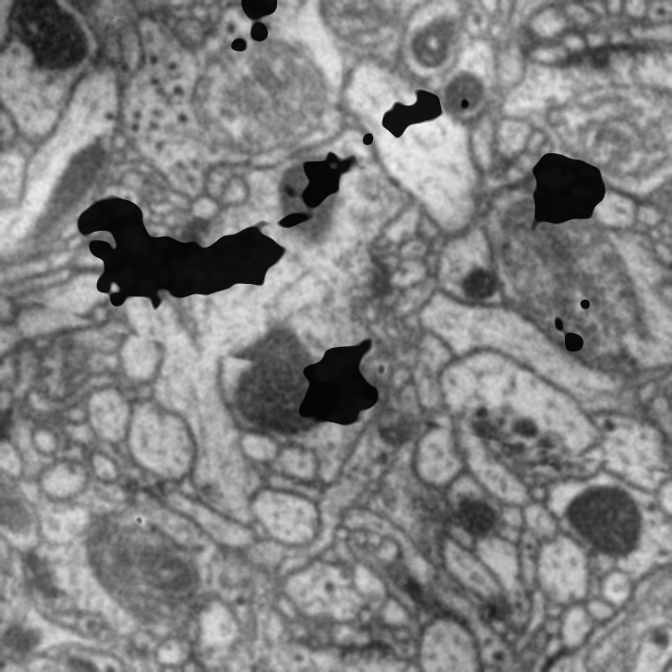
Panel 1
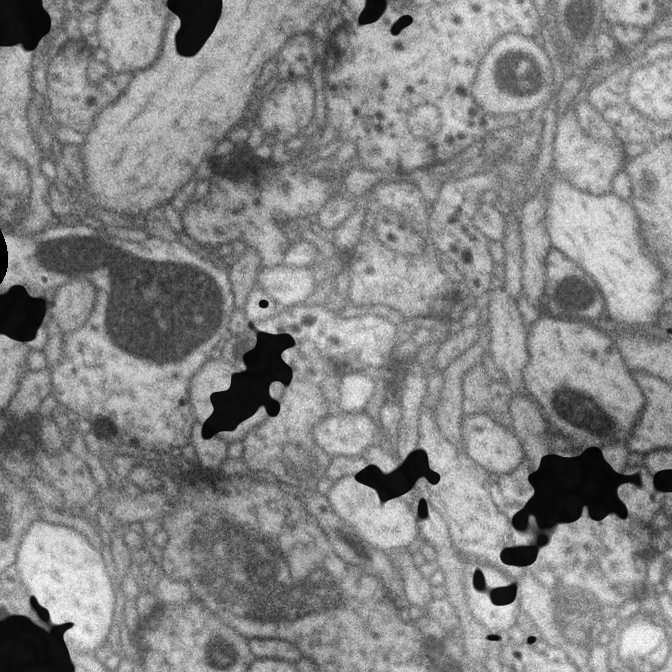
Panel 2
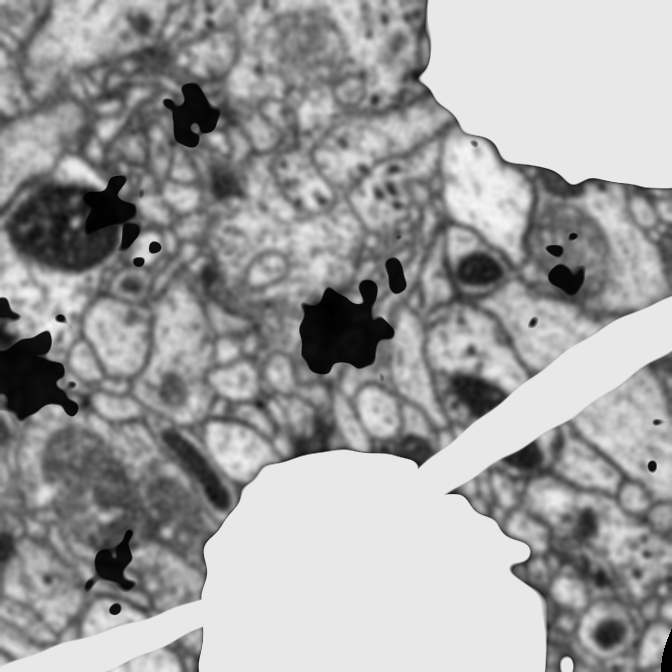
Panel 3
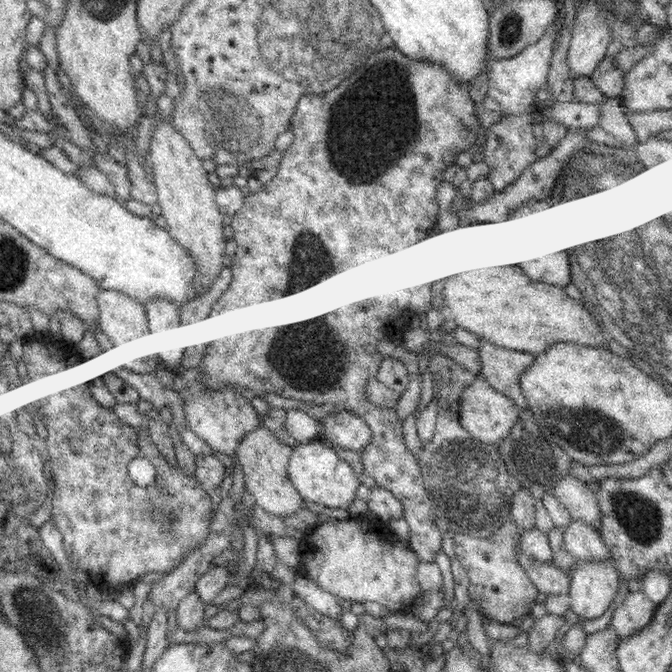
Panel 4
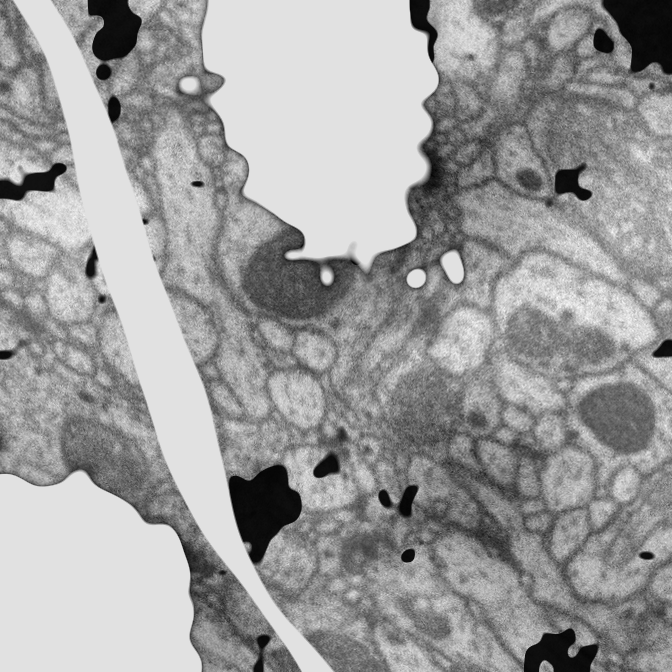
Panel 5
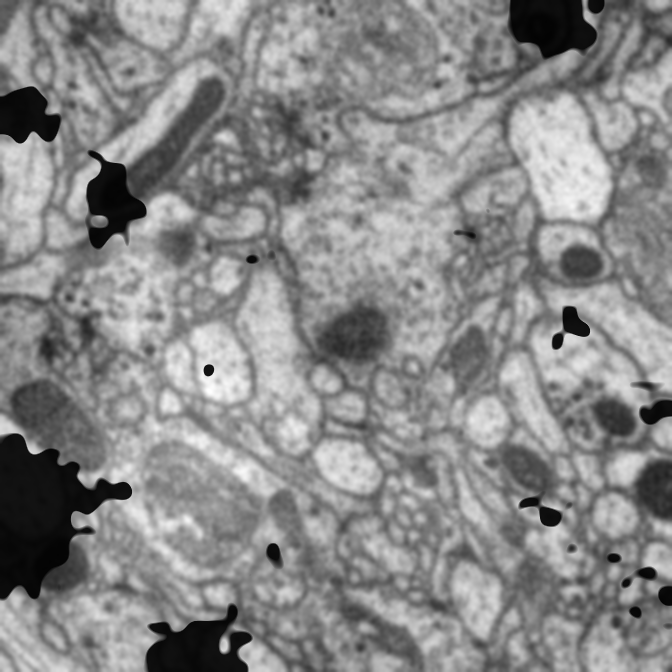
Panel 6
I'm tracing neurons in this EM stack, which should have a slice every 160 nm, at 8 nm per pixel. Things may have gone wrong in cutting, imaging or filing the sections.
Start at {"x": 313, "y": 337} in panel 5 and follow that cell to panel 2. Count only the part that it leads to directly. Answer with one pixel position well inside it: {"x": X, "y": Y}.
{"x": 342, "y": 435}

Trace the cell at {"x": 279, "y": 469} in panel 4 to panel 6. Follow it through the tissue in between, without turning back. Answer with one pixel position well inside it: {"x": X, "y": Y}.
{"x": 285, "y": 405}

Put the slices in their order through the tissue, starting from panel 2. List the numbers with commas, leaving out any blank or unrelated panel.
2, 3, 6, 1, 5, 4

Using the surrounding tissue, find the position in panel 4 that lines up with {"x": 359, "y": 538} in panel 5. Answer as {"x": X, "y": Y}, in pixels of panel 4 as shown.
{"x": 396, "y": 622}

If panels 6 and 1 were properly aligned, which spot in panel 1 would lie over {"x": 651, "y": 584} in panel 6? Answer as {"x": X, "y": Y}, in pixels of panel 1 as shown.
{"x": 603, "y": 609}

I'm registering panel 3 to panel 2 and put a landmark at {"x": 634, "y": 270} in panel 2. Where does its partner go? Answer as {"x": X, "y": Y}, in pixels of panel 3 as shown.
{"x": 533, "y": 256}

